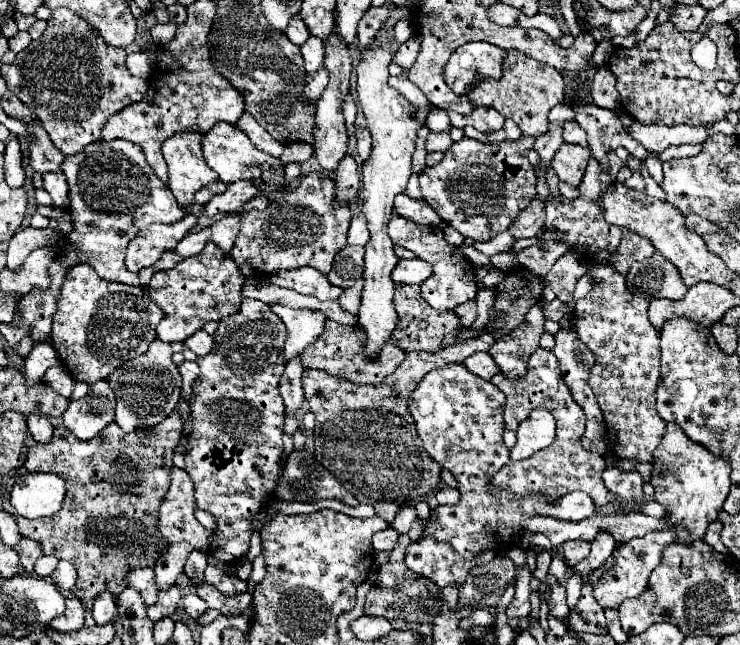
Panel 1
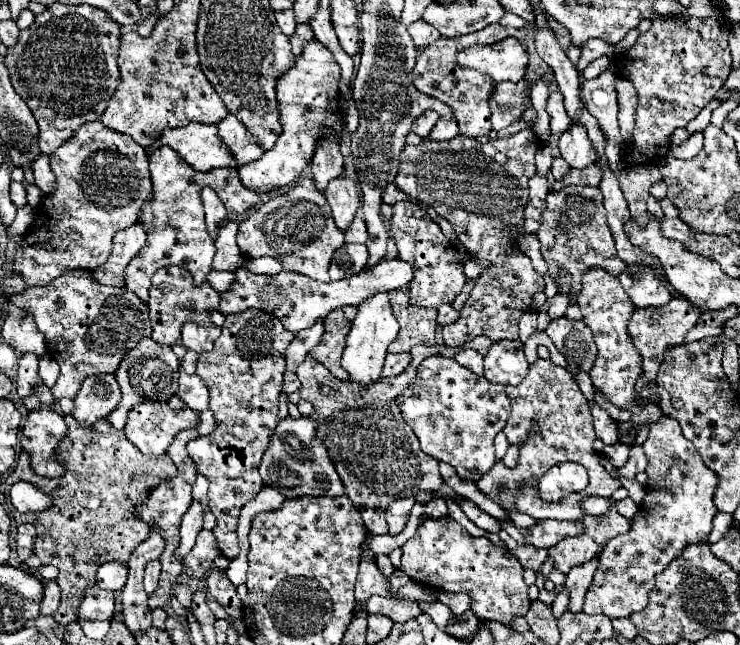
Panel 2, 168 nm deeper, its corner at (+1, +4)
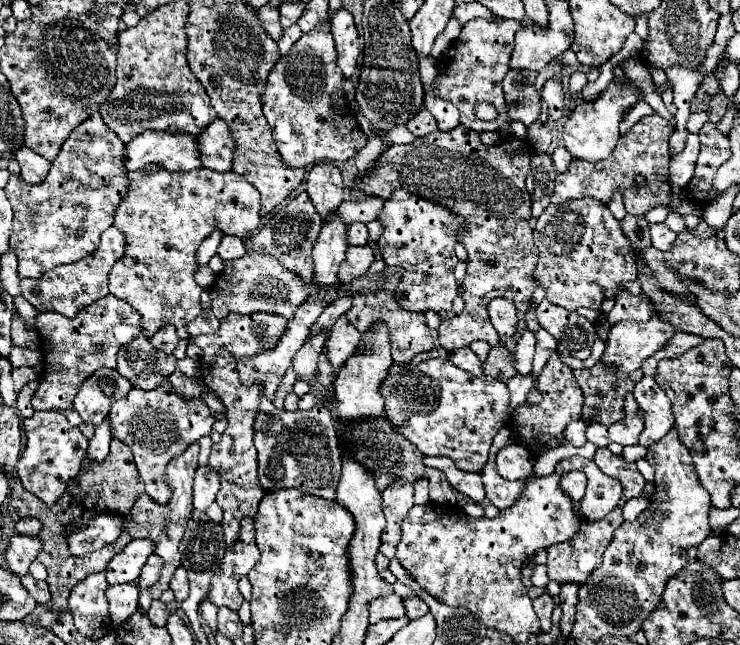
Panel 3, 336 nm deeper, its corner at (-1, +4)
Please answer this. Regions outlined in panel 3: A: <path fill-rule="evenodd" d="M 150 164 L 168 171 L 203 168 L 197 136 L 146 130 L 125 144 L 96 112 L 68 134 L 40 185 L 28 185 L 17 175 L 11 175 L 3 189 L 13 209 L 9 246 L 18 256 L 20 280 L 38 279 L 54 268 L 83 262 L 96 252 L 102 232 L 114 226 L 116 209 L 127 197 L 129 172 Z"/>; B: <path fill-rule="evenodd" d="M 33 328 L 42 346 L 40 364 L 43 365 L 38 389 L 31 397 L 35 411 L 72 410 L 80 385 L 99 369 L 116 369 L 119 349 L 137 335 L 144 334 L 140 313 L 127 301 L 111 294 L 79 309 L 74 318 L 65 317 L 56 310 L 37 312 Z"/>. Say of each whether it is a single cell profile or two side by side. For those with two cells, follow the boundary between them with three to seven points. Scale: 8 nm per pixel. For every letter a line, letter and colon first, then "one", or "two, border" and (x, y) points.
A: two, border (126, 144), (124, 153), (126, 156), (126, 168), (129, 171)
B: one

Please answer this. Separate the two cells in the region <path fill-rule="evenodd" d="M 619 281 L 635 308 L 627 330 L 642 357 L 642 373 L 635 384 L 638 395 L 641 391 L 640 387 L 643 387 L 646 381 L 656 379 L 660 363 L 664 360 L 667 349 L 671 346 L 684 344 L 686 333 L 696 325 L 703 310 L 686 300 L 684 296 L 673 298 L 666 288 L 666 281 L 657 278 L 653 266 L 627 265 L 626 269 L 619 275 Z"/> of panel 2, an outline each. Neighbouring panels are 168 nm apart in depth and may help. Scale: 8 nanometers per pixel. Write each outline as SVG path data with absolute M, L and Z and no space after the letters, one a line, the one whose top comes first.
M645 264L627 265L619 275L620 284L634 308L660 308L672 300L666 281L657 278L653 266Z
M684 296L672 298L669 303L660 308L635 308L627 330L642 357L642 373L635 384L637 395L640 394L640 387L643 387L646 381L656 379L660 363L664 360L667 349L671 346L684 344L686 333L696 325L702 313L702 309L686 300Z

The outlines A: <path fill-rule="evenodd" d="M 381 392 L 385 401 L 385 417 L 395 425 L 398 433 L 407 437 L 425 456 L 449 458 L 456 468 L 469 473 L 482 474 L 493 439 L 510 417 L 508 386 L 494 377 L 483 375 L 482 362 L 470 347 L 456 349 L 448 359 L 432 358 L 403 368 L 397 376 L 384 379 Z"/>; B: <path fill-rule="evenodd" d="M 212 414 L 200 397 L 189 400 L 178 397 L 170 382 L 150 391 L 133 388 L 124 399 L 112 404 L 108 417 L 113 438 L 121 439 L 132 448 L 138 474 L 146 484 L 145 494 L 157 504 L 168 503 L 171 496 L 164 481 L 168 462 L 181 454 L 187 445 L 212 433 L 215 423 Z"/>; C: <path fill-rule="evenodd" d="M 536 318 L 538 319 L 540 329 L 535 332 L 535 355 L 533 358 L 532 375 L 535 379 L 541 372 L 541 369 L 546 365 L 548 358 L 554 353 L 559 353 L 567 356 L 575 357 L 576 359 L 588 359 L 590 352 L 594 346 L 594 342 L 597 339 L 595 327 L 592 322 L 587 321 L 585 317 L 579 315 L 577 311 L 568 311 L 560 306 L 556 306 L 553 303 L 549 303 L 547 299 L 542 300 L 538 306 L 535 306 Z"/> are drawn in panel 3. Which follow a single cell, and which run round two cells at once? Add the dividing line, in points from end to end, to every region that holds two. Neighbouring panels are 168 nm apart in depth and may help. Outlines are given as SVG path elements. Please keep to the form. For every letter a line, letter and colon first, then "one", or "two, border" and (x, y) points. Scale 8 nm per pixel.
A: two, border (449, 357), (457, 366), (473, 375), (482, 374)
B: one
C: two, border (541, 326), (555, 339), (557, 352)

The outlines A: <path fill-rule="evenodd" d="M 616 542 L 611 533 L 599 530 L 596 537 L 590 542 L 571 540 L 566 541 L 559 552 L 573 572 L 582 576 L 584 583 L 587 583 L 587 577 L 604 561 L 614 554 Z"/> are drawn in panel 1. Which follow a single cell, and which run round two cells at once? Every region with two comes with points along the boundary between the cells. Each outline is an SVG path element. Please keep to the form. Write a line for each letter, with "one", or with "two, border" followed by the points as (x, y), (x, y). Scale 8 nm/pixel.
A: two, border (590, 542), (589, 551), (586, 555), (571, 566)

